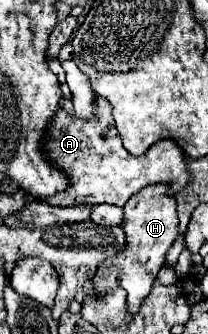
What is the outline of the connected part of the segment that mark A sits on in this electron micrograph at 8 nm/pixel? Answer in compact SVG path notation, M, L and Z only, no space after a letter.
M96 96L96 118L92 122L80 122L76 116L68 116L62 108L56 112L52 126L48 128L48 138L44 144L48 158L54 160L70 178L70 186L64 192L46 198L46 202L56 206L76 206L76 204L114 204L124 206L130 196L138 194L142 188L156 182L170 182L172 192L180 192L190 182L190 170L184 150L176 140L160 140L146 154L132 156L120 140L114 126L112 106L108 100Z

